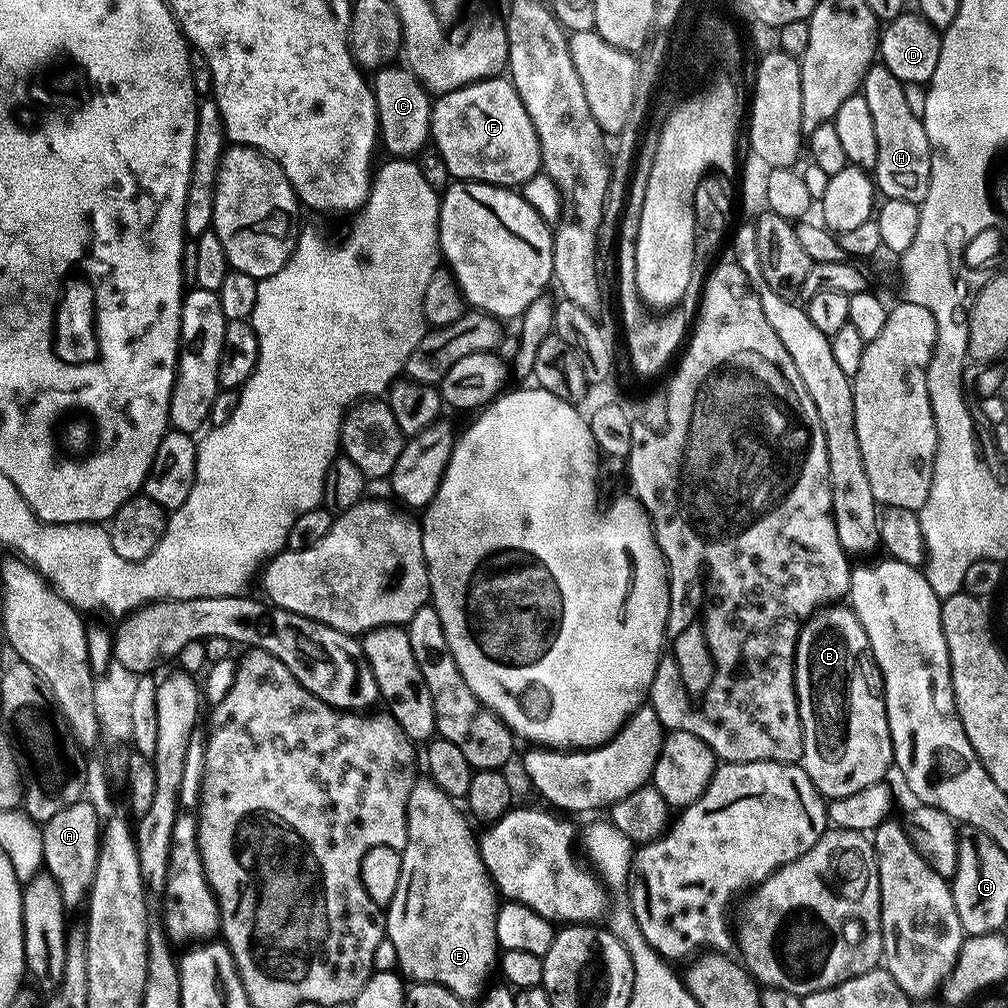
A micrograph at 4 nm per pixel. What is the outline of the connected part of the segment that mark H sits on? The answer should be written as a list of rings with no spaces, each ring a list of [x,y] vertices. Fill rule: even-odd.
[[[873,62],[864,75],[862,94],[874,118],[874,135],[878,141],[878,158],[874,169],[874,183],[884,200],[901,200],[921,205],[930,186],[930,166],[932,147],[926,138],[926,130],[921,117],[910,110],[906,103],[904,85],[883,62]]]

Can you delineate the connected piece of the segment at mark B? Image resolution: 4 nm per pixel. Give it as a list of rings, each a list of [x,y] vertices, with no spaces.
[[[832,602],[827,606],[816,608],[812,615],[801,623],[800,636],[796,639],[796,701],[800,711],[800,728],[804,731],[802,766],[821,796],[825,798],[858,794],[858,790],[866,790],[866,786],[881,783],[885,779],[884,775],[887,774],[888,767],[891,769],[894,764],[890,726],[884,705],[884,678],[880,674],[879,666],[876,665],[876,659],[872,653],[870,642],[866,638],[866,630],[862,626],[862,622],[856,617],[851,607],[844,605],[843,608],[841,604],[840,602]]]

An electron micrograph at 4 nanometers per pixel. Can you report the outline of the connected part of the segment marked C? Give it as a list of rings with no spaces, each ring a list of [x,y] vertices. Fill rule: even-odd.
[[[384,66],[375,73],[376,80],[371,81],[372,91],[376,94],[376,117],[380,123],[378,133],[379,139],[396,156],[415,157],[420,149],[429,143],[432,130],[432,106],[433,97],[429,91],[423,87],[420,80],[407,66],[401,68],[392,68],[393,66]]]

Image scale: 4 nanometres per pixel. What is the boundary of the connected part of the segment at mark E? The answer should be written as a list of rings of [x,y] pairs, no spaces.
[[[420,778],[413,784],[406,802],[408,837],[406,847],[400,853],[402,874],[398,874],[398,890],[394,890],[394,898],[386,905],[386,938],[394,942],[399,971],[409,981],[441,984],[458,999],[472,1002],[481,995],[488,974],[498,964],[498,893],[484,859],[480,857],[477,833],[472,833],[471,826],[460,817],[456,804],[453,797],[447,796],[430,779]]]

